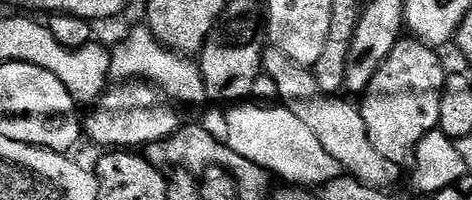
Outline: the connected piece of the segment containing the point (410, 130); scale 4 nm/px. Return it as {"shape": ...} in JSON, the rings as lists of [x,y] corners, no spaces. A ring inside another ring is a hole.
{"shape":[[[399,40],[384,64],[372,76],[366,93],[361,95],[362,119],[368,128],[372,148],[380,152],[391,164],[398,164],[411,157],[426,133],[438,129],[440,100],[446,87],[448,70],[438,59],[439,51],[425,42]]]}

